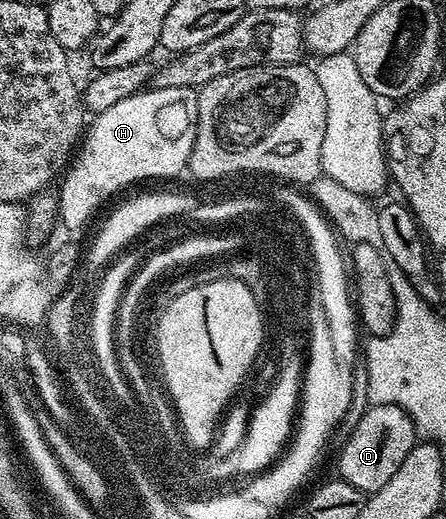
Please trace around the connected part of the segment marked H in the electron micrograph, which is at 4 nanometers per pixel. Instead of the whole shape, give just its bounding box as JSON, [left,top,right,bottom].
[58,87,198,231]

